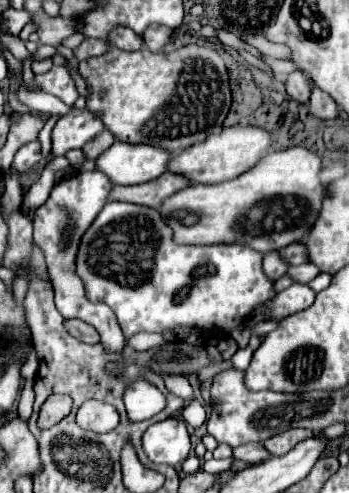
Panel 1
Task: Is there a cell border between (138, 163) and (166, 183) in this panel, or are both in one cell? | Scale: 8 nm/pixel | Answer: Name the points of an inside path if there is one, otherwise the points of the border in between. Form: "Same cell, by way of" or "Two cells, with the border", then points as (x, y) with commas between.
Two cells, with the border (114, 185), (128, 186), (135, 184), (144, 184), (145, 182), (156, 180), (159, 176), (161, 176), (161, 174), (164, 174), (168, 171)

